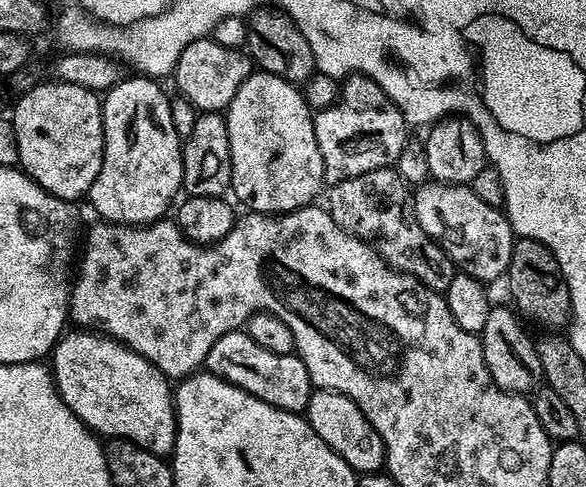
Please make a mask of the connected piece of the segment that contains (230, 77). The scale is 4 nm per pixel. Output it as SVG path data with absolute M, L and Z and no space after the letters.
M207 36L197 38L192 44L188 44L188 48L184 48L184 52L180 52L180 60L174 63L172 78L178 85L177 93L187 98L195 110L222 112L251 72L251 59L242 50L224 48L213 37Z

